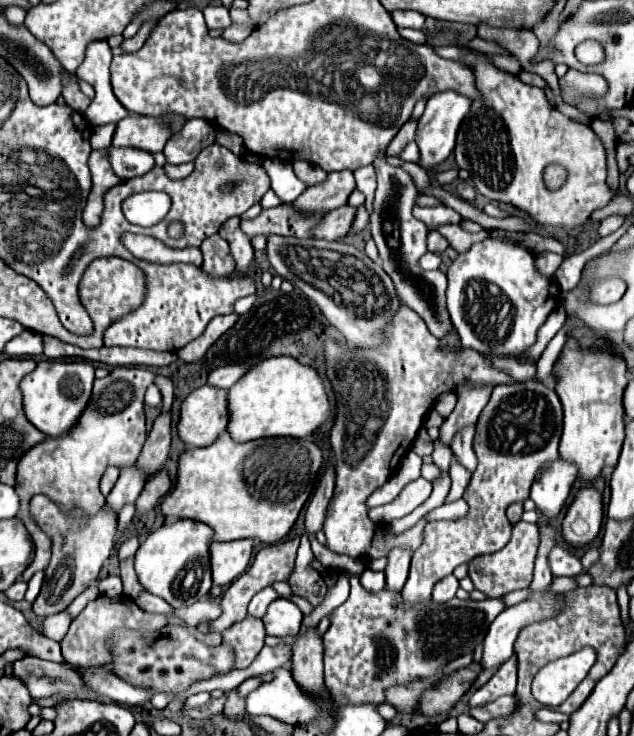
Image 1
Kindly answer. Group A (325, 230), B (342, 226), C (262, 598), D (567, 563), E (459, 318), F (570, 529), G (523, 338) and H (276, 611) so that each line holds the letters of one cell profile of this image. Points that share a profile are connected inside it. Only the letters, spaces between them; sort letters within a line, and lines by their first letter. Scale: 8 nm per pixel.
A B
C
D
E G
F
H

